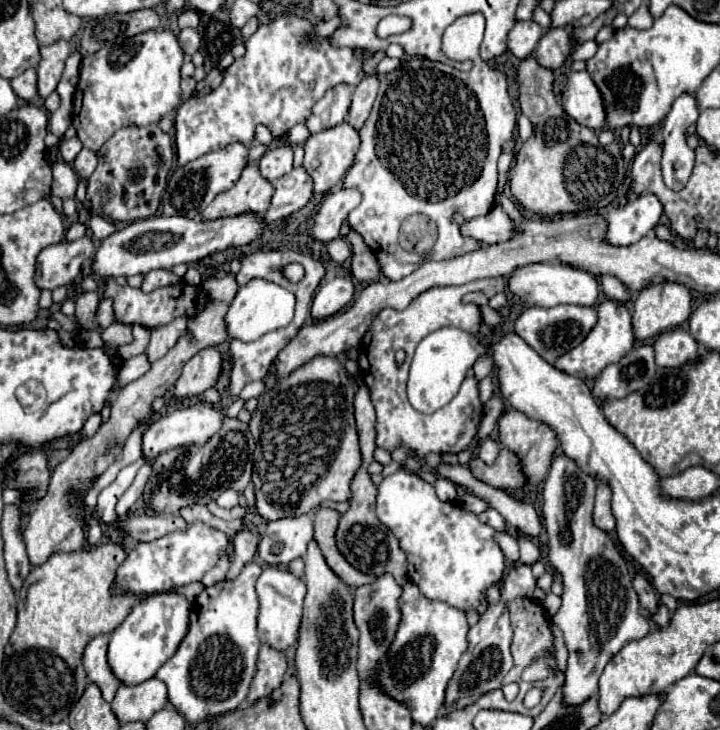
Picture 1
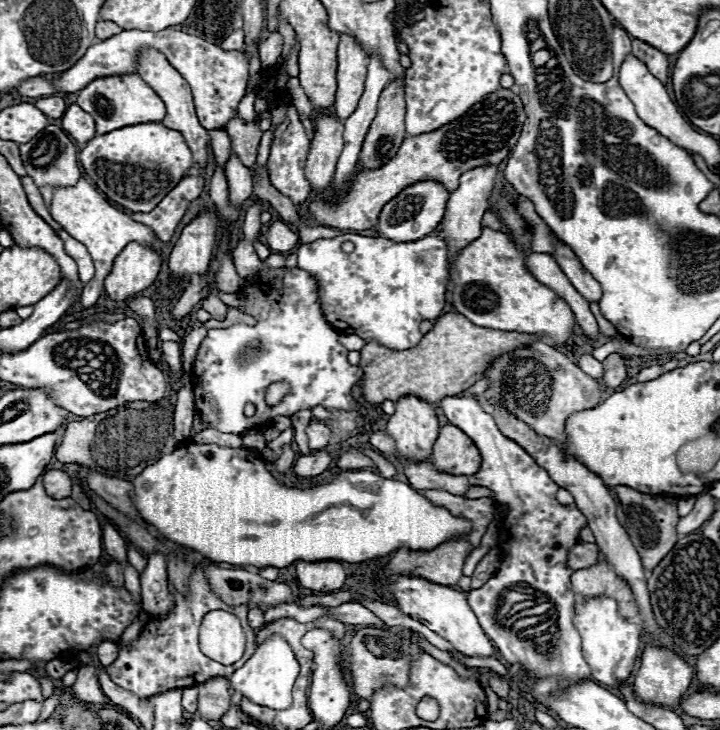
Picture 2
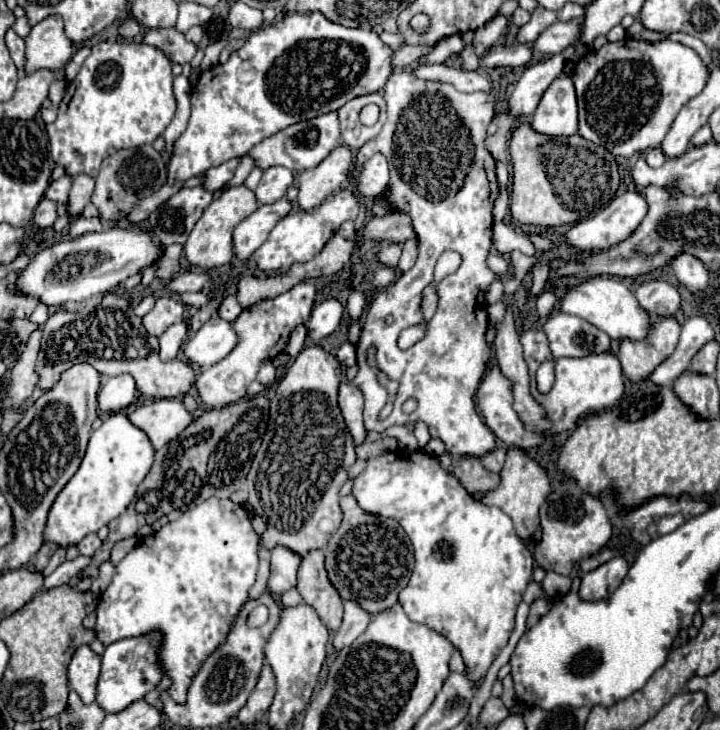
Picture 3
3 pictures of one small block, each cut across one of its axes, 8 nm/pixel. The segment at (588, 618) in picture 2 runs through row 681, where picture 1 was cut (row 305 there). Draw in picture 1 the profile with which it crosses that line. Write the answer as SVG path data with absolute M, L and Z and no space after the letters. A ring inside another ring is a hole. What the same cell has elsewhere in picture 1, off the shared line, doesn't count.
M602 300L596 304L596 312L598 312L598 322L584 338L584 342L580 342L580 346L560 356L554 364L558 370L582 380L594 380L608 364L614 364L616 360L620 360L620 356L624 356L624 352L630 352L630 348L634 346L632 314L626 304L616 300Z

